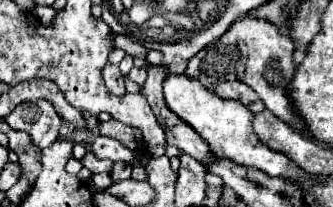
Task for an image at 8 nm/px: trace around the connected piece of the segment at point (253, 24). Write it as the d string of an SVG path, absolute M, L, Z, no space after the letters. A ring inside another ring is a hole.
M253 16L237 20L229 32L223 34L217 42L205 46L201 52L197 52L189 64L187 72L189 76L197 78L207 88L211 84L227 82L227 80L239 80L245 82L249 88L253 88L259 98L265 102L265 108L287 122L293 130L303 132L303 122L297 118L291 102L287 100L287 84L293 78L293 42L279 32L277 26L273 26L267 20L257 20Z

